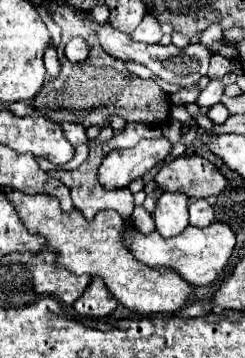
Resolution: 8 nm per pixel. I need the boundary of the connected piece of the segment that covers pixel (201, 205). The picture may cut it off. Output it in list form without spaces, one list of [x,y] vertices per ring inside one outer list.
[[[208,199],[190,201],[190,225],[208,227],[214,220],[214,205]]]

